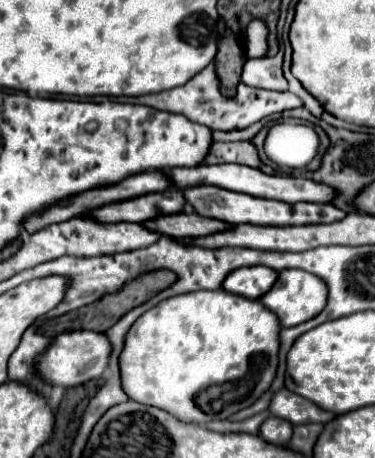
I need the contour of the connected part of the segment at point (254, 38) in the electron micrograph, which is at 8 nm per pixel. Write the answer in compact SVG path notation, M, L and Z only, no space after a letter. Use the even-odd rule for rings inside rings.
M251 19L245 29L245 51L249 59L265 57L267 53L267 35L269 29L263 19Z

